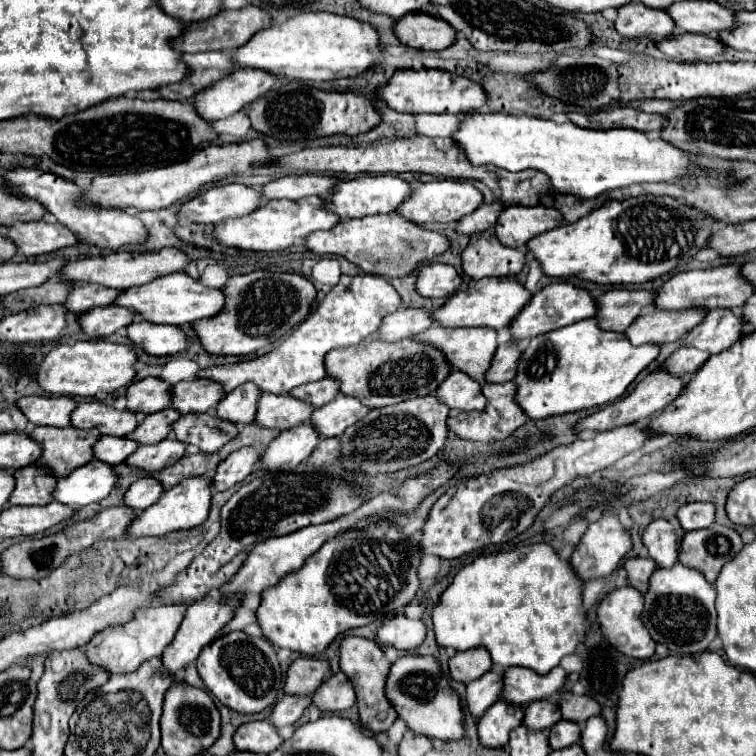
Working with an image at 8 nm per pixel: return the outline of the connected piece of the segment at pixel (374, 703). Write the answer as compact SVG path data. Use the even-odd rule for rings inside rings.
M344 637L340 643L340 669L346 673L348 679L352 679L352 685L356 691L356 703L358 703L358 717L360 717L362 727L376 733L388 731L388 727L396 721L398 715L384 695L384 683L390 671L390 663L384 657L382 647L362 637ZM372 709L374 709L374 715L372 715Z

